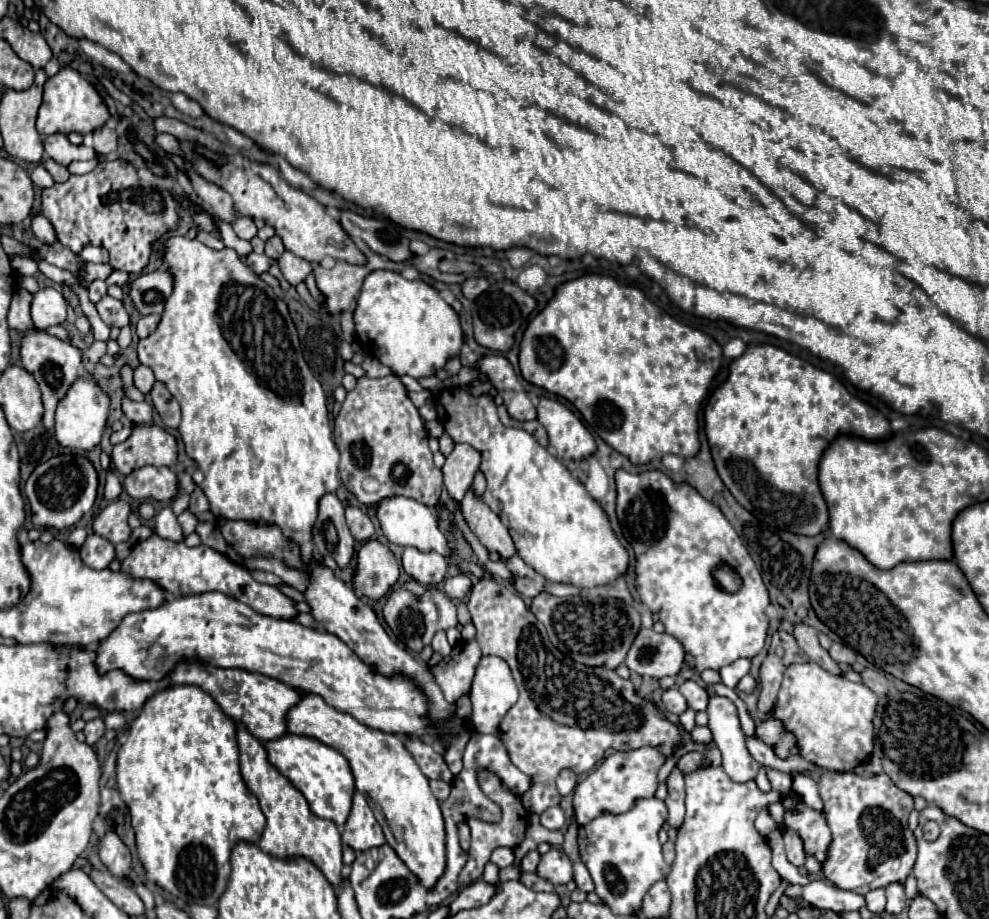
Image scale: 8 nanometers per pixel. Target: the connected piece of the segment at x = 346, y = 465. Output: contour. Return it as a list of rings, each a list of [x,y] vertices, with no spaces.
[[[387,375],[383,379],[361,377],[353,391],[347,393],[343,401],[341,413],[335,419],[335,443],[341,453],[339,475],[343,485],[365,505],[375,507],[379,499],[387,495],[407,495],[419,503],[435,507],[439,503],[439,495],[443,485],[441,469],[433,465],[433,453],[427,445],[427,431],[423,427],[423,419],[417,407],[407,397],[407,389],[397,375]]]

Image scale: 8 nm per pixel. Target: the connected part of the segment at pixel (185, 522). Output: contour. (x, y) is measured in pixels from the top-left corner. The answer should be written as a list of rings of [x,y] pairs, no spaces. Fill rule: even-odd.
[[[185,511],[185,513],[179,515],[179,525],[181,525],[183,533],[189,535],[189,533],[193,533],[193,529],[195,529],[195,525],[197,525],[197,517],[195,517],[191,511]]]

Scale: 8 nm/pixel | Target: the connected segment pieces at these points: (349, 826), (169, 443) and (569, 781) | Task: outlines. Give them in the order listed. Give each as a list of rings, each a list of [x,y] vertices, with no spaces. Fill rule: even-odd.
[[[355,791],[353,795],[353,807],[341,837],[343,843],[355,851],[367,851],[371,847],[379,847],[385,843],[381,825],[377,823],[371,807],[367,805],[365,797],[359,791]]]
[[[133,425],[133,433],[113,447],[111,461],[121,475],[129,475],[145,465],[175,465],[177,439],[159,425]]]
[[[563,769],[559,773],[559,777],[557,777],[557,789],[559,789],[559,793],[561,795],[569,795],[569,793],[573,793],[575,785],[577,785],[577,775],[571,769]]]

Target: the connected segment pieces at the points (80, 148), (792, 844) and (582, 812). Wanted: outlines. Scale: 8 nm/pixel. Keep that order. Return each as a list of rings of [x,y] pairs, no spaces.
[[[55,133],[49,135],[49,139],[45,139],[45,153],[47,157],[55,159],[61,165],[69,165],[75,159],[93,159],[95,157],[95,149],[87,147],[87,145],[73,145],[67,135],[63,133]]]
[[[785,831],[783,839],[785,839],[785,851],[787,851],[789,863],[793,863],[795,867],[803,867],[803,863],[805,863],[805,851],[803,851],[801,839],[793,831]]]
[[[639,747],[631,751],[615,751],[607,755],[601,765],[589,773],[589,777],[577,785],[573,795],[573,807],[579,825],[587,825],[601,813],[625,813],[637,799],[653,797],[657,789],[657,771],[665,763],[665,755],[659,747]]]

